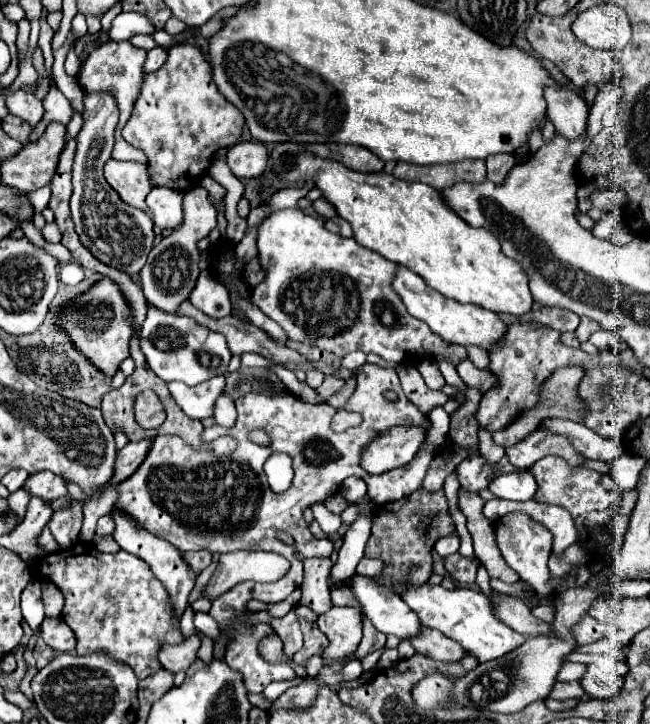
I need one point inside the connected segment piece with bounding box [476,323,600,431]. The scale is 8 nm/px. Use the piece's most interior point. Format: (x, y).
(528, 355)

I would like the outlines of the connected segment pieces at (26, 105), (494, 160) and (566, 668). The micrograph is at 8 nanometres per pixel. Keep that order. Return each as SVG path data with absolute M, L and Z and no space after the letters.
M20 89L6 93L6 109L8 109L10 115L16 115L16 117L28 121L32 127L44 115L42 103L32 93L26 93L26 91L20 91Z
M494 155L486 159L486 179L504 179L514 167L514 155Z
M564 661L564 665L560 667L558 673L558 681L580 681L586 673L586 665L584 663L570 663Z

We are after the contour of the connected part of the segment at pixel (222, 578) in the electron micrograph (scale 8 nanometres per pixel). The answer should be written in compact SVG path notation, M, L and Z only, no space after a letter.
M266 551L226 553L220 557L220 563L208 585L202 589L202 597L214 601L244 579L274 583L282 579L288 573L288 569L290 563L284 557L270 557L270 553Z

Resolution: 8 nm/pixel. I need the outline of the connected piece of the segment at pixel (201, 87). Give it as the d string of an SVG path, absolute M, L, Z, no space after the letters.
M182 43L168 51L168 61L164 63L162 69L144 77L132 115L122 129L122 137L126 143L132 143L136 149L142 149L146 153L150 177L156 187L188 191L196 187L204 177L204 173L208 171L212 155L220 147L230 147L240 139L242 127L244 115L218 91L216 83L212 81L212 67L206 61L204 53L194 45Z

